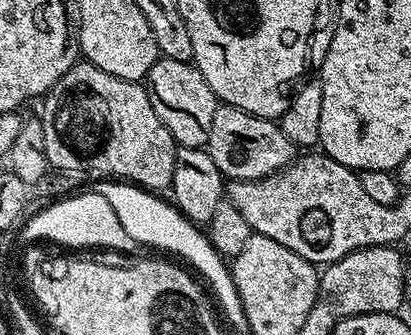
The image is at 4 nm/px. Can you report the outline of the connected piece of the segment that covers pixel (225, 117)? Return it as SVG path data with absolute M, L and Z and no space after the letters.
M223 103L217 104L214 111L206 148L218 171L233 181L257 181L274 175L292 164L298 153L297 146L290 139L286 139L275 120L250 115L238 107Z

